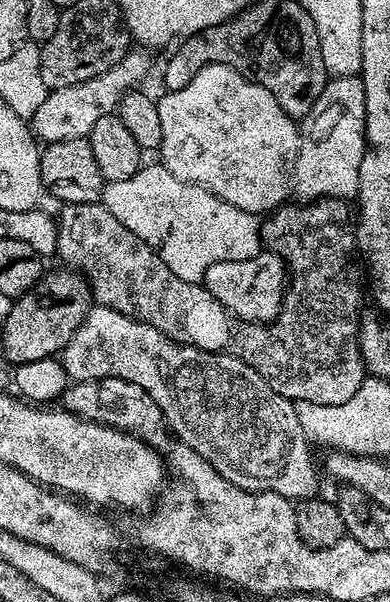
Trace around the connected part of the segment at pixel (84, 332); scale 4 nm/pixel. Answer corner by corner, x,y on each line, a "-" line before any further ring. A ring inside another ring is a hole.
93,303
88,309
86,318
78,326
78,330
74,330
74,338
70,338
70,342
65,346
62,353
62,363
73,381
122,380
125,384
133,384
142,390
146,390
146,394
150,394
150,398
154,398
154,402
162,410
165,425
170,429
171,435
182,441
186,446
190,446
190,450
198,450
198,454
202,454
202,458
206,458
206,462
210,462
210,466
214,466
214,470
218,470
218,474
222,474
222,478
226,478
226,482
234,482
234,486
242,486
242,490
247,492
273,492
293,502
311,500
319,493
316,492
320,488
320,480
316,477
318,466
317,463
315,466
312,462
312,454
308,450
310,441
302,430
302,422
298,422
295,403
270,390
270,386
255,373
254,369
246,366
245,362
240,361
238,357
229,354
227,351
207,352
201,348
193,348
191,344
178,344
166,334
159,332
154,326
144,324
135,316
127,316
118,310
108,308
105,304

